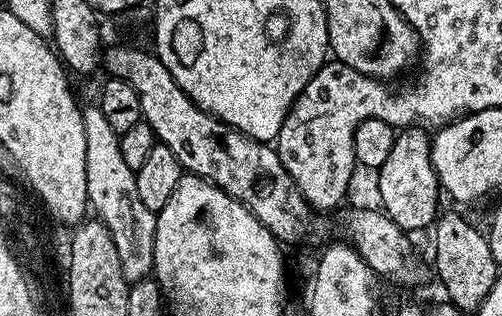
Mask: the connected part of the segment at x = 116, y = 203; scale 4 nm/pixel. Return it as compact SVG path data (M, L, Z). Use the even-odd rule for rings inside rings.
M89 106L83 108L83 125L85 126L85 186L87 187L87 198L90 207L93 209L94 215L109 230L109 234L113 238L113 246L117 246L117 259L121 261L121 274L128 282L137 280L146 280L154 273L153 266L153 242L155 241L155 218L156 213L149 210L149 206L145 206L145 202L141 202L141 198L137 198L137 182L135 181L135 169L131 168L125 162L125 157L121 155L121 146L119 145L119 133L113 130L113 126L109 126L105 116L101 114L101 110L97 106Z

